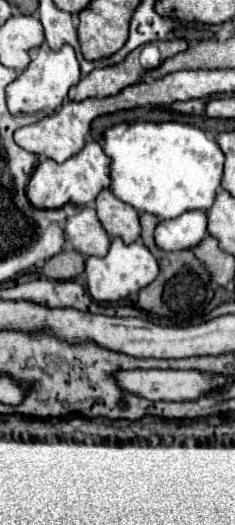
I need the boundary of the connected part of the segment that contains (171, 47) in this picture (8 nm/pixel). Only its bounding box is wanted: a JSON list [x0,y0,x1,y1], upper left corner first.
[154,38,188,58]

